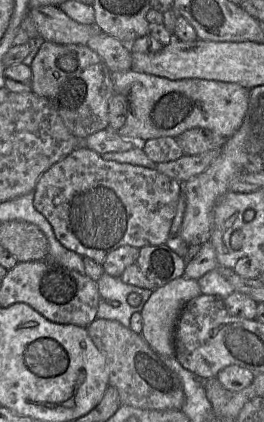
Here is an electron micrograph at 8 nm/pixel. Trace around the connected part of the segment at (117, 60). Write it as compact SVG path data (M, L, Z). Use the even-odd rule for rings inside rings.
M101 31L92 36L86 45L102 58L111 73L131 70L130 47L118 39Z

